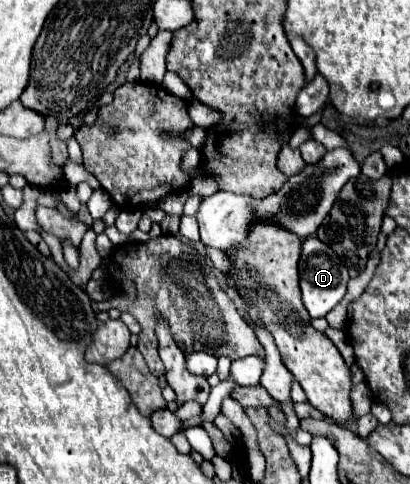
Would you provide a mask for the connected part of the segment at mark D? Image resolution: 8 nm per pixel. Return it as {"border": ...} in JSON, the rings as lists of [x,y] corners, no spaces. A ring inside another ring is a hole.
{"border":[[[308,237],[302,243],[300,255],[300,287],[302,287],[302,301],[310,313],[310,317],[326,317],[326,313],[340,303],[346,293],[348,283],[348,269],[340,261],[340,257],[318,237]]]}

